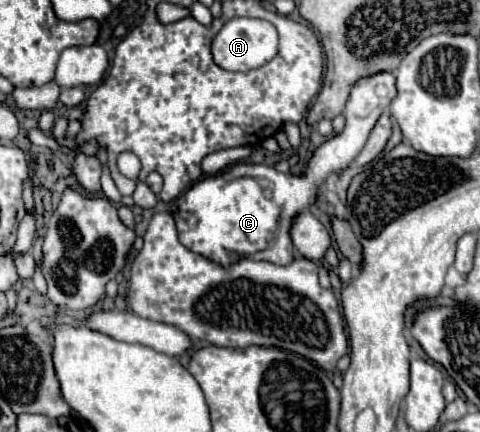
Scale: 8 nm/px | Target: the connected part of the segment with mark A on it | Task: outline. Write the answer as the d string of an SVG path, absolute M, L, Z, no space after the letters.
M232 18L222 30L212 38L212 58L214 62L230 72L248 72L270 62L278 52L278 32L276 28L260 18Z

